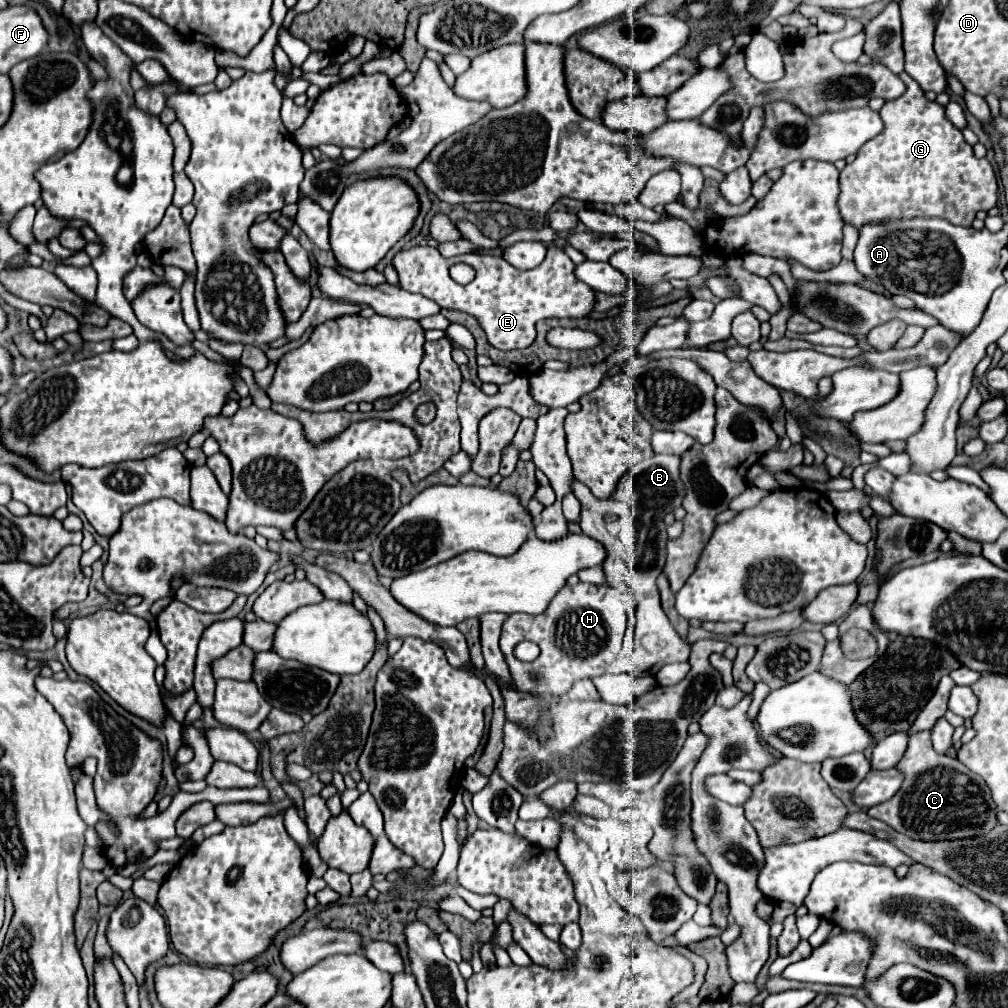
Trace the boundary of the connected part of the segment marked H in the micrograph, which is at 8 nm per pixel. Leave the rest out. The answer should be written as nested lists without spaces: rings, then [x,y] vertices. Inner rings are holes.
[[[590,583],[566,585],[556,599],[552,599],[544,615],[508,615],[502,625],[500,649],[516,687],[520,687],[520,691],[552,691],[564,695],[574,681],[604,675],[608,663],[612,663],[622,649],[628,617],[622,593],[608,585]],[[524,639],[540,647],[540,655],[532,663],[522,663],[512,653]]]

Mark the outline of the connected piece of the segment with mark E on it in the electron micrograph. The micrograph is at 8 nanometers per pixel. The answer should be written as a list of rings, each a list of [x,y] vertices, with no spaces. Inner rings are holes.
[[[422,245],[400,251],[394,257],[394,265],[400,275],[402,289],[424,295],[440,303],[440,307],[444,309],[458,309],[474,315],[484,327],[488,343],[502,351],[524,349],[532,345],[536,337],[534,329],[536,321],[548,317],[586,317],[594,305],[592,289],[572,275],[574,263],[570,261],[570,257],[564,253],[562,247],[548,249],[544,263],[532,271],[520,271],[502,257],[492,255],[470,253],[444,259],[438,253],[438,249]],[[454,263],[466,263],[474,267],[476,271],[474,281],[468,285],[458,285],[450,281],[448,269]]]

